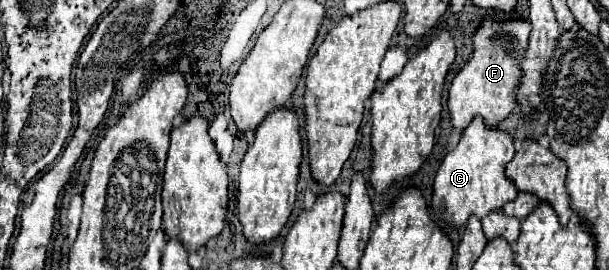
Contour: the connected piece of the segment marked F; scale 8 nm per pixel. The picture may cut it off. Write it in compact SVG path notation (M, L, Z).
M484 20L482 26L474 34L474 56L468 64L456 74L450 90L448 90L448 112L452 128L462 132L476 116L480 116L486 128L498 126L508 114L516 108L514 90L520 82L518 64L528 44L530 22L524 20L510 20L510 22L496 22Z

